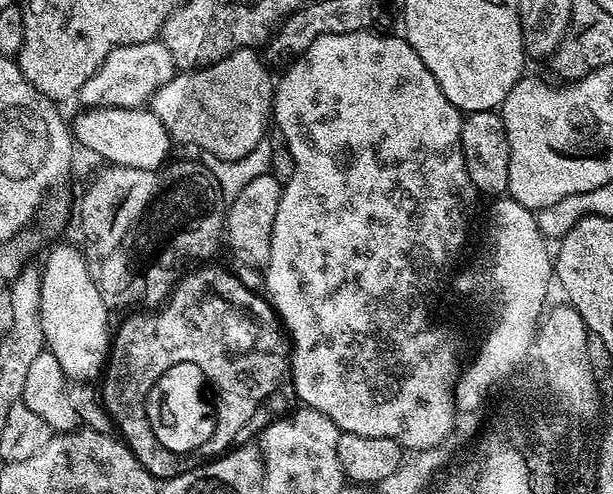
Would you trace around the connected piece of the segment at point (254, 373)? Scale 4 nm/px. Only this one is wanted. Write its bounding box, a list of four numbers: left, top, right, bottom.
[102,266,290,466]

